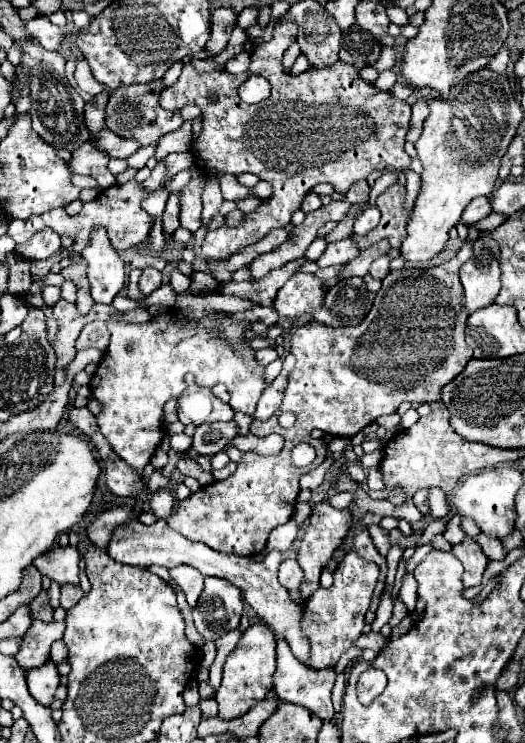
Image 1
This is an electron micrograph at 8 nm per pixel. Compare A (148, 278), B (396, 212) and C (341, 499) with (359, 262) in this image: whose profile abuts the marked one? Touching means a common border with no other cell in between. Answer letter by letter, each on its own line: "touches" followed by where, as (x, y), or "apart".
A: apart
B: touches (377, 242)
C: apart

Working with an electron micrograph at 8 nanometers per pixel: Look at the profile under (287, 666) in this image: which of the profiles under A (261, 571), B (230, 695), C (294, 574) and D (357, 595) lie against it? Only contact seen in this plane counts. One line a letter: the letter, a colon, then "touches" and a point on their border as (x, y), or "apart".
A: touches (293, 653)
B: touches (276, 666)
C: apart
D: touches (319, 669)

